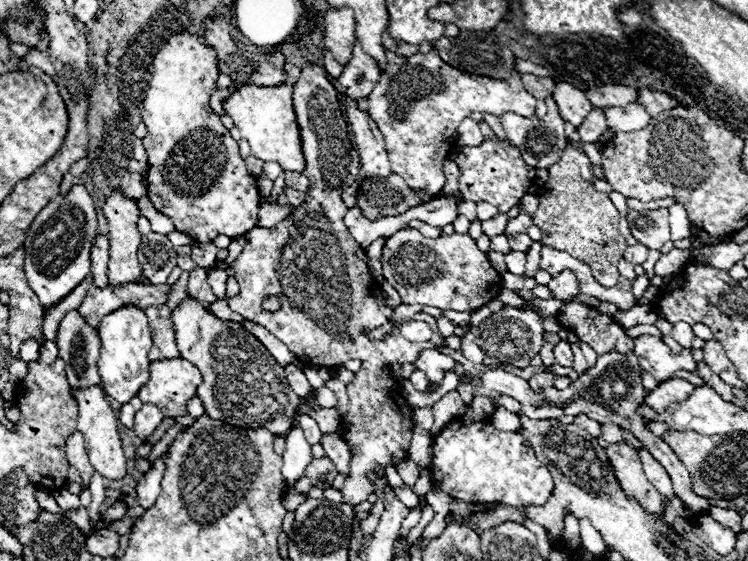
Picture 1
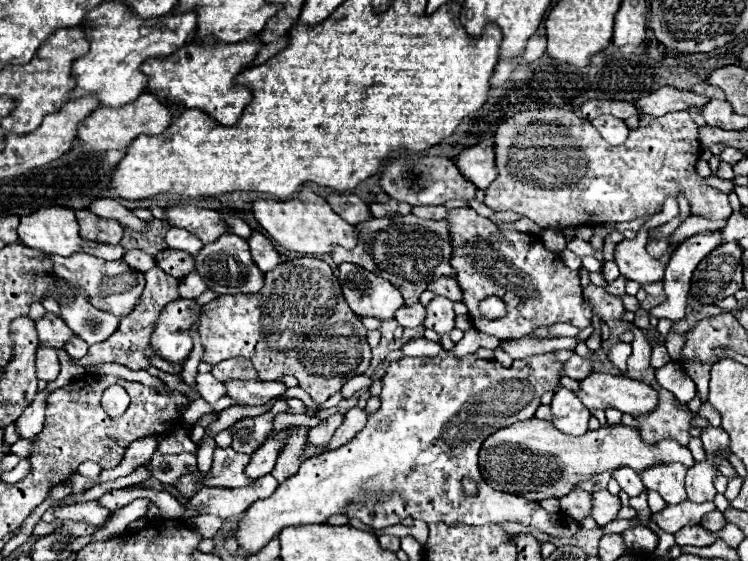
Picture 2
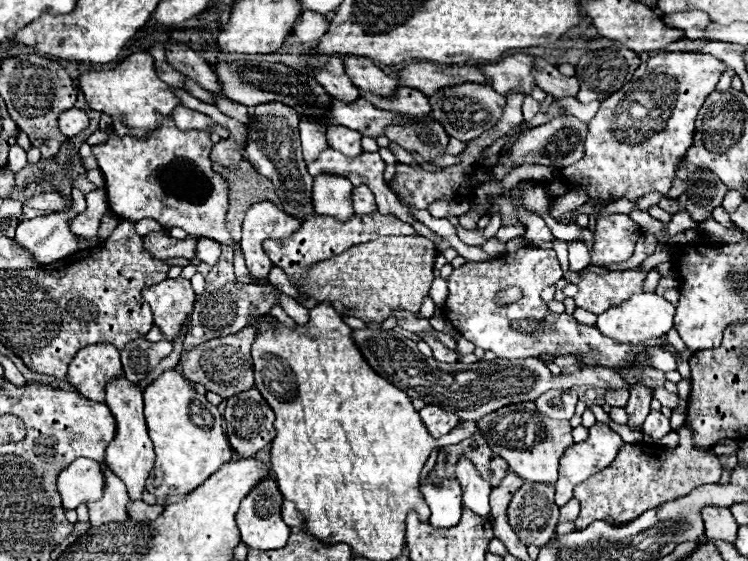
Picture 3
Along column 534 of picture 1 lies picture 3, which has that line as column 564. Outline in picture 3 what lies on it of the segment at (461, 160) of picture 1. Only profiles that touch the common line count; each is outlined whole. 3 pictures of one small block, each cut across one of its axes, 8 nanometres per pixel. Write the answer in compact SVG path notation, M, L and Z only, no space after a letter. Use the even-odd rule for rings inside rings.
M668 52L656 54L640 64L634 78L624 84L620 92L614 92L606 98L598 110L598 114L588 124L586 136L586 154L572 168L566 166L562 170L562 178L568 188L586 190L590 200L588 204L598 202L616 202L620 198L638 200L648 192L668 192L672 186L672 178L676 174L676 166L680 164L684 152L692 146L694 120L700 104L704 104L708 92L712 92L726 72L726 64L710 54L700 52Z

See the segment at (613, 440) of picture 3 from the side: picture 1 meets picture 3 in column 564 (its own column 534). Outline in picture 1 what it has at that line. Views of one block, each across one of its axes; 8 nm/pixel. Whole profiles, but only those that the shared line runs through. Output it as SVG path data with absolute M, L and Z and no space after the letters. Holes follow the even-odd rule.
M452 418L434 440L432 478L438 488L464 502L504 502L510 506L546 504L554 482L548 468L536 458L530 444L520 434L500 432L492 422L470 422Z

